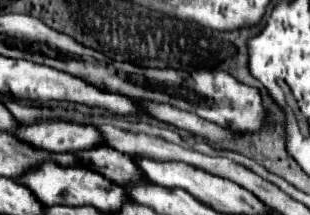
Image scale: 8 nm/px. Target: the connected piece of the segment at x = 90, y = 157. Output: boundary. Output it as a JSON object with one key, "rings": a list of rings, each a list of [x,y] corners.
{"rings":[[[93,148],[87,152],[79,152],[77,154],[79,160],[83,160],[83,164],[99,174],[103,174],[105,178],[113,180],[115,184],[123,186],[123,184],[139,184],[145,180],[145,176],[139,172],[139,168],[135,168],[135,160],[129,154],[123,152],[115,152],[111,148]]]}

